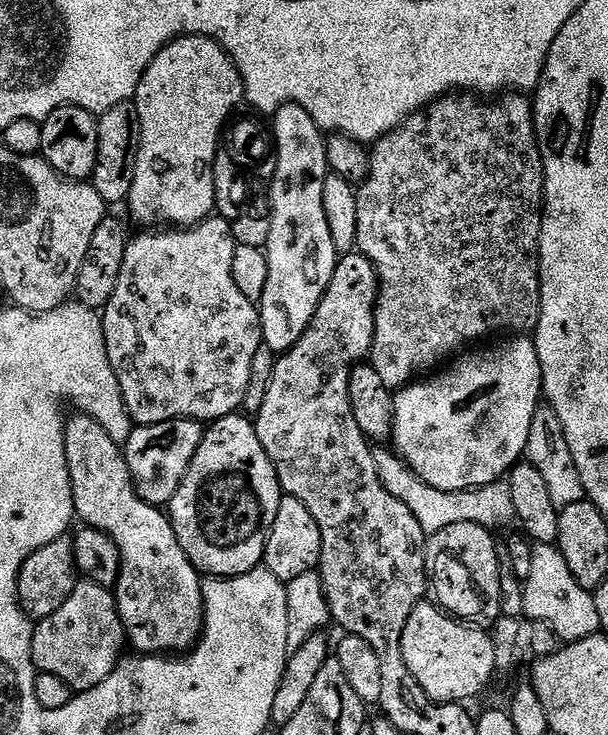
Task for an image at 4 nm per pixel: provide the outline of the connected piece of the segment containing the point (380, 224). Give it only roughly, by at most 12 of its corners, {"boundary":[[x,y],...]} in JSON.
{"boundary":[[527,95],[371,145],[356,248],[399,390],[540,321]]}

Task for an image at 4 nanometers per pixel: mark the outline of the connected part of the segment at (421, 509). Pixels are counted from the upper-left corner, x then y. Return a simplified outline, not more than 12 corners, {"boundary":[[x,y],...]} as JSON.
{"boundary":[[377,447],[382,486],[426,534],[462,522],[496,530],[516,510],[507,482],[434,490],[391,447]]}

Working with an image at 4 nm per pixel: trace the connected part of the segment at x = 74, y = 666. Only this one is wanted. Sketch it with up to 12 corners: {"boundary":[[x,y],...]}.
{"boundary":[[87,578],[32,630],[32,664],[76,694],[125,652],[115,591]]}

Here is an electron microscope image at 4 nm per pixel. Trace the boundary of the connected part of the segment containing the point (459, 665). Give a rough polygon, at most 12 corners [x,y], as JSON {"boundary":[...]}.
{"boundary":[[435,603],[402,656],[439,704],[469,702],[496,672],[497,641]]}

